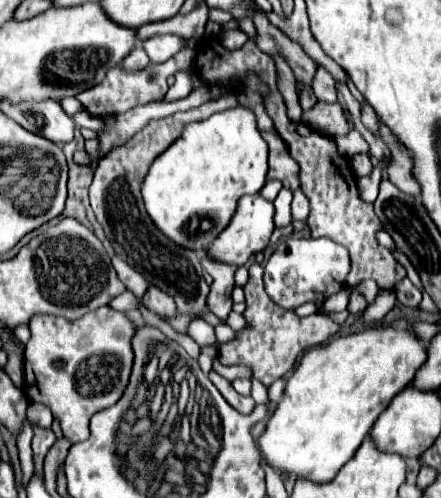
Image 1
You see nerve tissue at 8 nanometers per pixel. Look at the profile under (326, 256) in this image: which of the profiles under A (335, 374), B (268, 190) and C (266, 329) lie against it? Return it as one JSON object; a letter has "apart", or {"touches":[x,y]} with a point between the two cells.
{"A":"apart","B":"apart","C":{"touches":[269,295]}}

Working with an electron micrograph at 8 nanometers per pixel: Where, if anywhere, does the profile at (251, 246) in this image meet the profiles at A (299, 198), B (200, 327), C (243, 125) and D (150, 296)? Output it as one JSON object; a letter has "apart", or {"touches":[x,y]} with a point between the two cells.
{"A":"apart","B":"apart","C":{"touches":[230,218]},"D":"apart"}

